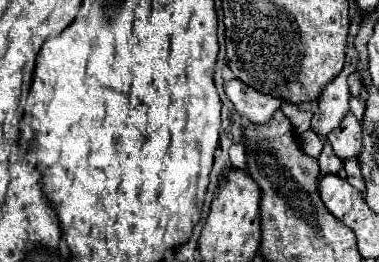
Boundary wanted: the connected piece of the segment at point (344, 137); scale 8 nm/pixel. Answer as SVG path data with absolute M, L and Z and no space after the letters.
M348 112L346 118L342 120L340 128L330 132L328 142L334 148L334 154L340 160L350 160L350 158L358 158L362 152L362 128L360 122Z

